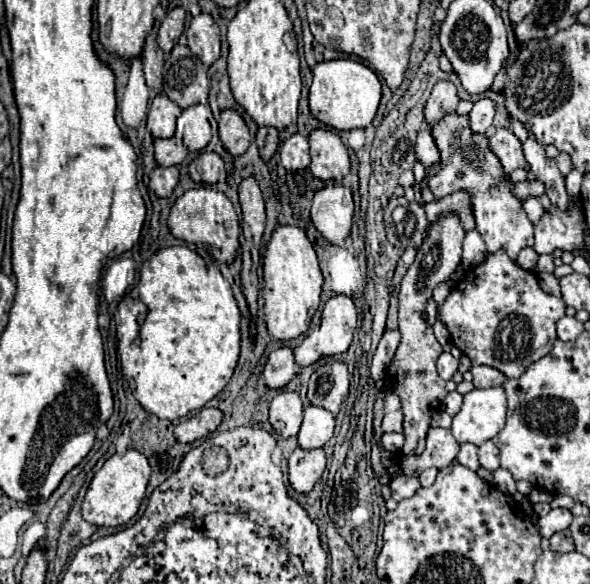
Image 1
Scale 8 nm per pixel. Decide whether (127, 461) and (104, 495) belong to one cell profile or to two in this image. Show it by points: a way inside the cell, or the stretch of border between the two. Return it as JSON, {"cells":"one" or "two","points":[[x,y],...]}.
{"cells":"one","points":[[123,481]]}

